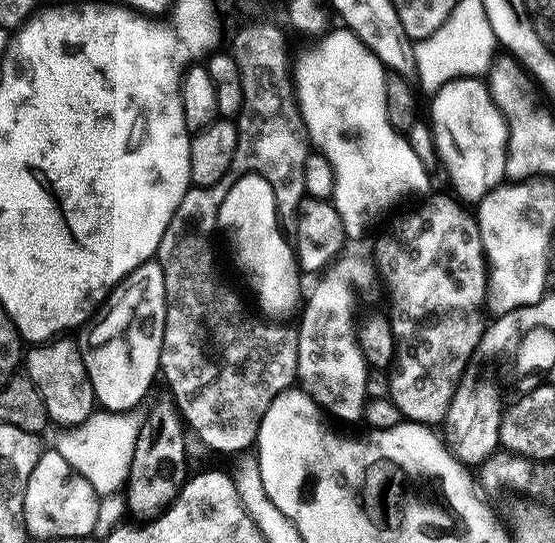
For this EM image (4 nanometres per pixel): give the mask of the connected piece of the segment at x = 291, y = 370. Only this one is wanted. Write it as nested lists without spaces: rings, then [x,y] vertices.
[[[226,175],[213,186],[188,188],[169,226],[165,226],[165,234],[157,253],[167,291],[167,317],[159,370],[162,379],[167,379],[167,384],[171,387],[170,399],[174,400],[184,425],[190,431],[191,428],[195,431],[196,438],[215,452],[242,454],[254,445],[261,418],[265,410],[269,410],[269,402],[273,402],[277,394],[296,383],[297,332],[294,327],[286,328],[283,324],[270,324],[269,321],[262,320],[253,314],[250,307],[243,311],[239,320],[231,316],[231,304],[227,304],[227,300],[233,292],[231,288],[227,288],[227,280],[219,269],[214,236],[215,232],[217,236],[219,228],[221,202],[225,202],[225,194],[229,194],[232,183],[232,177]]]

